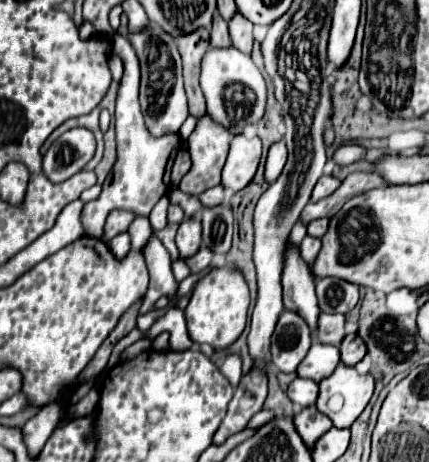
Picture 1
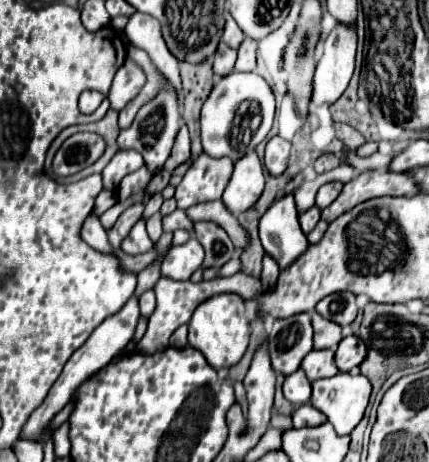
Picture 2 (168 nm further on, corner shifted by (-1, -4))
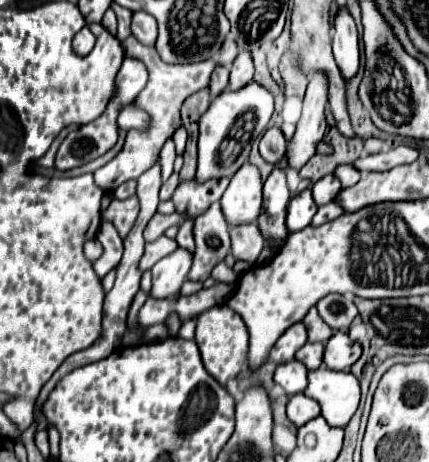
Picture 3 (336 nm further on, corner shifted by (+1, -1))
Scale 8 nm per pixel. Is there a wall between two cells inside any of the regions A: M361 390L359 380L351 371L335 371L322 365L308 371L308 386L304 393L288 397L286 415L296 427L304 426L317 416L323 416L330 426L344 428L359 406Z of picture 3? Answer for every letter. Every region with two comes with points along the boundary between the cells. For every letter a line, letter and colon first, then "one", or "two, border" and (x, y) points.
A: two, border (304, 392), (318, 403), (320, 414)

